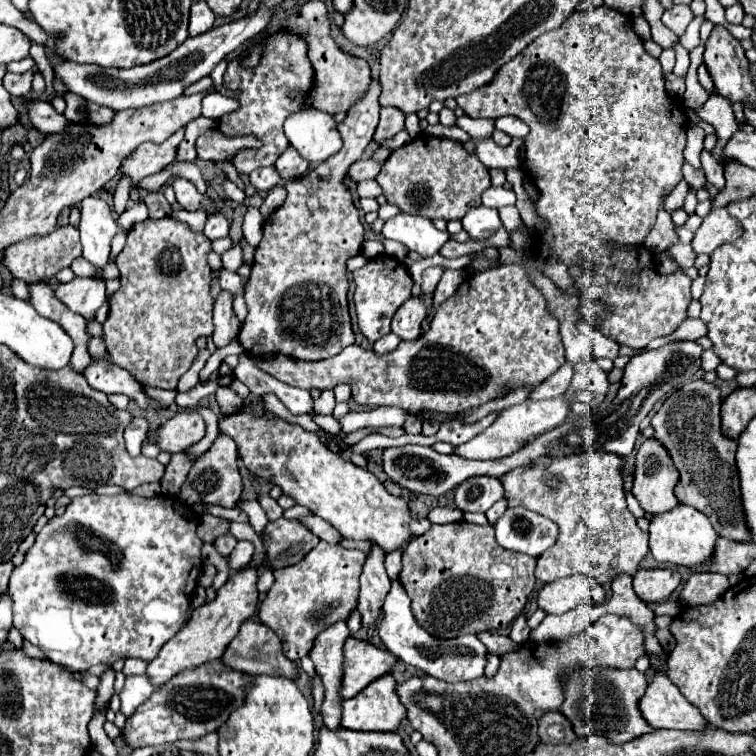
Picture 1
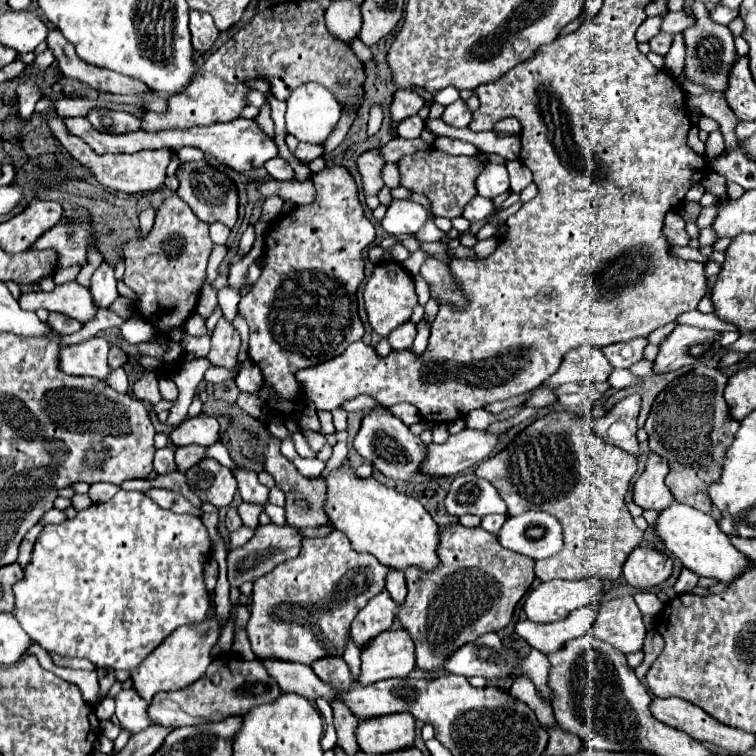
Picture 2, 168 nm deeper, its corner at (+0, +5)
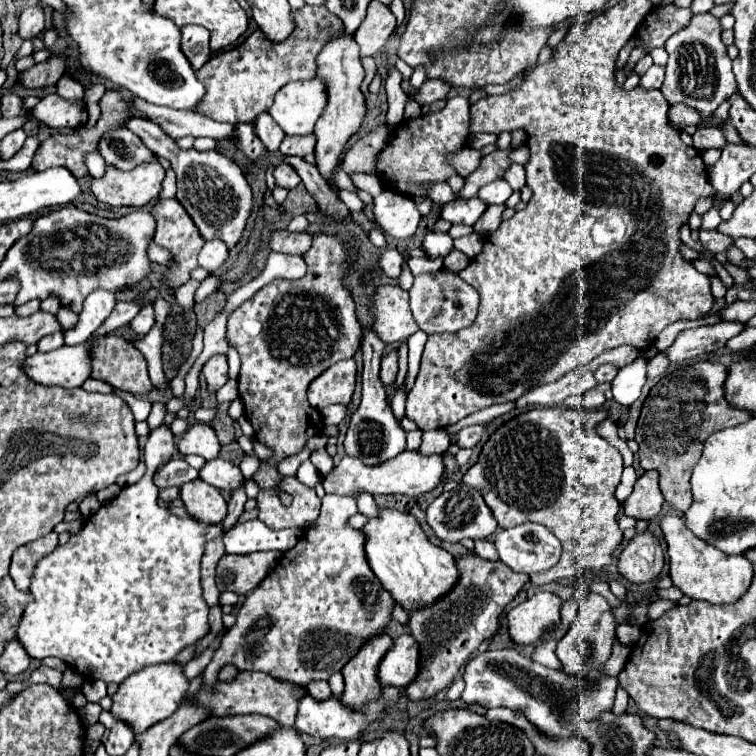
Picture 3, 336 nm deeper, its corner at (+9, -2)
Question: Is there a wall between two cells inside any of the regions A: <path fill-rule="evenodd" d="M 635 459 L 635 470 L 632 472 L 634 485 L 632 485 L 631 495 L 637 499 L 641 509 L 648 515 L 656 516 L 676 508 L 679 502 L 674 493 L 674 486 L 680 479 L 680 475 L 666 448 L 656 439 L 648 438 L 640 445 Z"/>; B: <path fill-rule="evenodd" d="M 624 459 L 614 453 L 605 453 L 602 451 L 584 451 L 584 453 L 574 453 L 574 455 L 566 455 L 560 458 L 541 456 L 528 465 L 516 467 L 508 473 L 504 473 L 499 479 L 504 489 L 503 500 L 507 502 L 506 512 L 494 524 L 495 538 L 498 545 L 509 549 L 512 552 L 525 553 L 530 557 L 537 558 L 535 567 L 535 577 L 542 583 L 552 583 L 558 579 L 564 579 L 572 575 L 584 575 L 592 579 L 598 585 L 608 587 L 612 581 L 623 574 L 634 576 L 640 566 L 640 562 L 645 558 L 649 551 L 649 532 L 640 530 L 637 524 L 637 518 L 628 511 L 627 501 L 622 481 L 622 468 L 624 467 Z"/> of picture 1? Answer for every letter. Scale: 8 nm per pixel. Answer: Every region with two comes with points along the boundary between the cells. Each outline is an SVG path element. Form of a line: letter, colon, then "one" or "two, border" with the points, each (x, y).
A: one
B: two, border (507, 508), (523, 506), (546, 516), (557, 526), (555, 543), (537, 558)

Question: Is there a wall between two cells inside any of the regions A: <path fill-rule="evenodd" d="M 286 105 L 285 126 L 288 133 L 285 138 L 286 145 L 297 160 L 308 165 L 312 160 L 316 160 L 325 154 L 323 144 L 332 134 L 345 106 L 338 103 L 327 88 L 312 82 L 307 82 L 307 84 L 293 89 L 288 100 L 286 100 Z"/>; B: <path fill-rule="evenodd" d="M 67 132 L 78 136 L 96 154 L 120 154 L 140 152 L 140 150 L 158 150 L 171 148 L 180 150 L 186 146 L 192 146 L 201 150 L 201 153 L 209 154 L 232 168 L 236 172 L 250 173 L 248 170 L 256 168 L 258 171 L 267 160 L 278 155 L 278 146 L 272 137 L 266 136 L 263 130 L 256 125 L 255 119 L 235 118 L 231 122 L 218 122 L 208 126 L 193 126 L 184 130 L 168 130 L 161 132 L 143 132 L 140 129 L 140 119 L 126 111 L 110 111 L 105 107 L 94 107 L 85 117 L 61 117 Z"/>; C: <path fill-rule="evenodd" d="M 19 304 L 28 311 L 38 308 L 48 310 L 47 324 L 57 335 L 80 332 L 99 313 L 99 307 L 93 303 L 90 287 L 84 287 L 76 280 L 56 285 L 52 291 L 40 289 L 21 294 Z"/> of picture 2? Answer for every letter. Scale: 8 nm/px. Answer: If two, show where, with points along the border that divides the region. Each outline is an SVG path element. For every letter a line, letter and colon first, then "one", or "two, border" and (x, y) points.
A: two, border (288, 135), (291, 134), (301, 141), (316, 143), (322, 146)
B: two, border (85, 117), (98, 131), (122, 134), (139, 129)
C: two, border (49, 311), (57, 311), (68, 315), (84, 324)

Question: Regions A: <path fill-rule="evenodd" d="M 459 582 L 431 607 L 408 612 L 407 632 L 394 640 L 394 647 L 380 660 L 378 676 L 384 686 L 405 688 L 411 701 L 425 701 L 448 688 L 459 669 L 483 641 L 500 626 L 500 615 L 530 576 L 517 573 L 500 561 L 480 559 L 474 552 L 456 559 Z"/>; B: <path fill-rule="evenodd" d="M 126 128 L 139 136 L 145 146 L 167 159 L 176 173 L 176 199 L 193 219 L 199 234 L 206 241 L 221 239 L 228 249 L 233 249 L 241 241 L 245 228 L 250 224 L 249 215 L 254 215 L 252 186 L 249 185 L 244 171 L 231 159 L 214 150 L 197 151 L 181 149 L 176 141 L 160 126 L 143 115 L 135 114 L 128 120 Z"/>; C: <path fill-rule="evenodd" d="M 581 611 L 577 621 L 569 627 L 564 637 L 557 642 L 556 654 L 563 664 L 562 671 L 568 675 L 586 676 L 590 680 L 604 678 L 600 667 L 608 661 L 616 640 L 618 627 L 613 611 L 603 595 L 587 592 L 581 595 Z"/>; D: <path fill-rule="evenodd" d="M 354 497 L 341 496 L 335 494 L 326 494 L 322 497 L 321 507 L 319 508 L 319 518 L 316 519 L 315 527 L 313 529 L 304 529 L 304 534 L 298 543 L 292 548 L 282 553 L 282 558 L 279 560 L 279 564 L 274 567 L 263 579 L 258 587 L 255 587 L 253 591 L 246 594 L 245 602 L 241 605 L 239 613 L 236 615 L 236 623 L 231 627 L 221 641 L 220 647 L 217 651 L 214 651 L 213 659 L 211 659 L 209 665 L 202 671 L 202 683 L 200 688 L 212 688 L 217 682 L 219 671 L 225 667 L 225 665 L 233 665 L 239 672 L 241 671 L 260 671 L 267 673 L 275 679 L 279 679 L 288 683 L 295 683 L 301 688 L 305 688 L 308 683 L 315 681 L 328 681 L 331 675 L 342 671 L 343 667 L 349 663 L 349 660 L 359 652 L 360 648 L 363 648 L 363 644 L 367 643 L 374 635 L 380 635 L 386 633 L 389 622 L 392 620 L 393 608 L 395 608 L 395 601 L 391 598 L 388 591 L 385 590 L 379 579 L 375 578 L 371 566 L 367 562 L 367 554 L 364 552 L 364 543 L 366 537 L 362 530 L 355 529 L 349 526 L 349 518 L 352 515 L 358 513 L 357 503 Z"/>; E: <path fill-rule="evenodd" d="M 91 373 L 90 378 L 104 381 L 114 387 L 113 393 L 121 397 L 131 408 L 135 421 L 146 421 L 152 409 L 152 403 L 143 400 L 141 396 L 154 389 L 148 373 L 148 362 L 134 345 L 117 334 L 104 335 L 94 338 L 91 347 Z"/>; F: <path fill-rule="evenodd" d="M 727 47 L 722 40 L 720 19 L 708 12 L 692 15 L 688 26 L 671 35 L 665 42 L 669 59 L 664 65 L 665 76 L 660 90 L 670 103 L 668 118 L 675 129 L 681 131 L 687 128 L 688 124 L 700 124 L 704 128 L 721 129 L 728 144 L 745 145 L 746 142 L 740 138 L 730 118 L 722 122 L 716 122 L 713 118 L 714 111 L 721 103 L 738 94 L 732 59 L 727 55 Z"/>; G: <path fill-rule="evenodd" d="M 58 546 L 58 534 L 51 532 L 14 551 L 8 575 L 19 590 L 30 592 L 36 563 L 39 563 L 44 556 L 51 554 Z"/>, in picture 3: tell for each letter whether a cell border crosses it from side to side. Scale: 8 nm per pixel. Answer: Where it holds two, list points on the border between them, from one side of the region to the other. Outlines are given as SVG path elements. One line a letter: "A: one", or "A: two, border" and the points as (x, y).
A: two, border (407, 630), (419, 647), (419, 670), (406, 688)
B: one
C: one
D: one
E: two, border (114, 388), (127, 390), (140, 397)
F: two, border (670, 105), (676, 102), (683, 102), (694, 108), (698, 112), (699, 123)
G: one

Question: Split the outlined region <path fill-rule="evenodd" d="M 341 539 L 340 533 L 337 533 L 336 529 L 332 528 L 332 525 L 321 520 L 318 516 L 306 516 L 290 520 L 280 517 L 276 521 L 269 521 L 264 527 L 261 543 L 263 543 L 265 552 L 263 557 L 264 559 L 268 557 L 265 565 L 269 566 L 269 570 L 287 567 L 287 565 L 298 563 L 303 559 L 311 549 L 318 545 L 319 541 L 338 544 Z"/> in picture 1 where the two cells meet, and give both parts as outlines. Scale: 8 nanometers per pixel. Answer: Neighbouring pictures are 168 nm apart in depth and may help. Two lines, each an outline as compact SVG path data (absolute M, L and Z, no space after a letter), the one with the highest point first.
M318 516L300 517L297 521L303 525L303 528L308 529L308 532L314 533L325 543L338 544L342 539L340 533L337 533L332 525Z
M280 517L269 521L261 538L265 552L263 557L268 557L265 565L269 570L275 570L298 563L319 541L321 539L303 528L297 519Z

